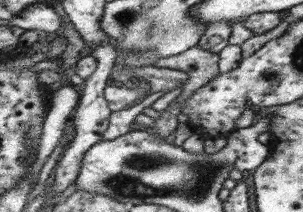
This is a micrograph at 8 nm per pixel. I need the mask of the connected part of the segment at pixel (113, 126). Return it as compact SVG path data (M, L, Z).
M156 91L148 93L139 103L136 103L128 109L122 111L112 111L108 115L108 123L106 129L102 132L101 140L112 140L120 135L131 131L131 124L135 116L142 112L146 106L150 106L158 97L166 93L166 91Z

